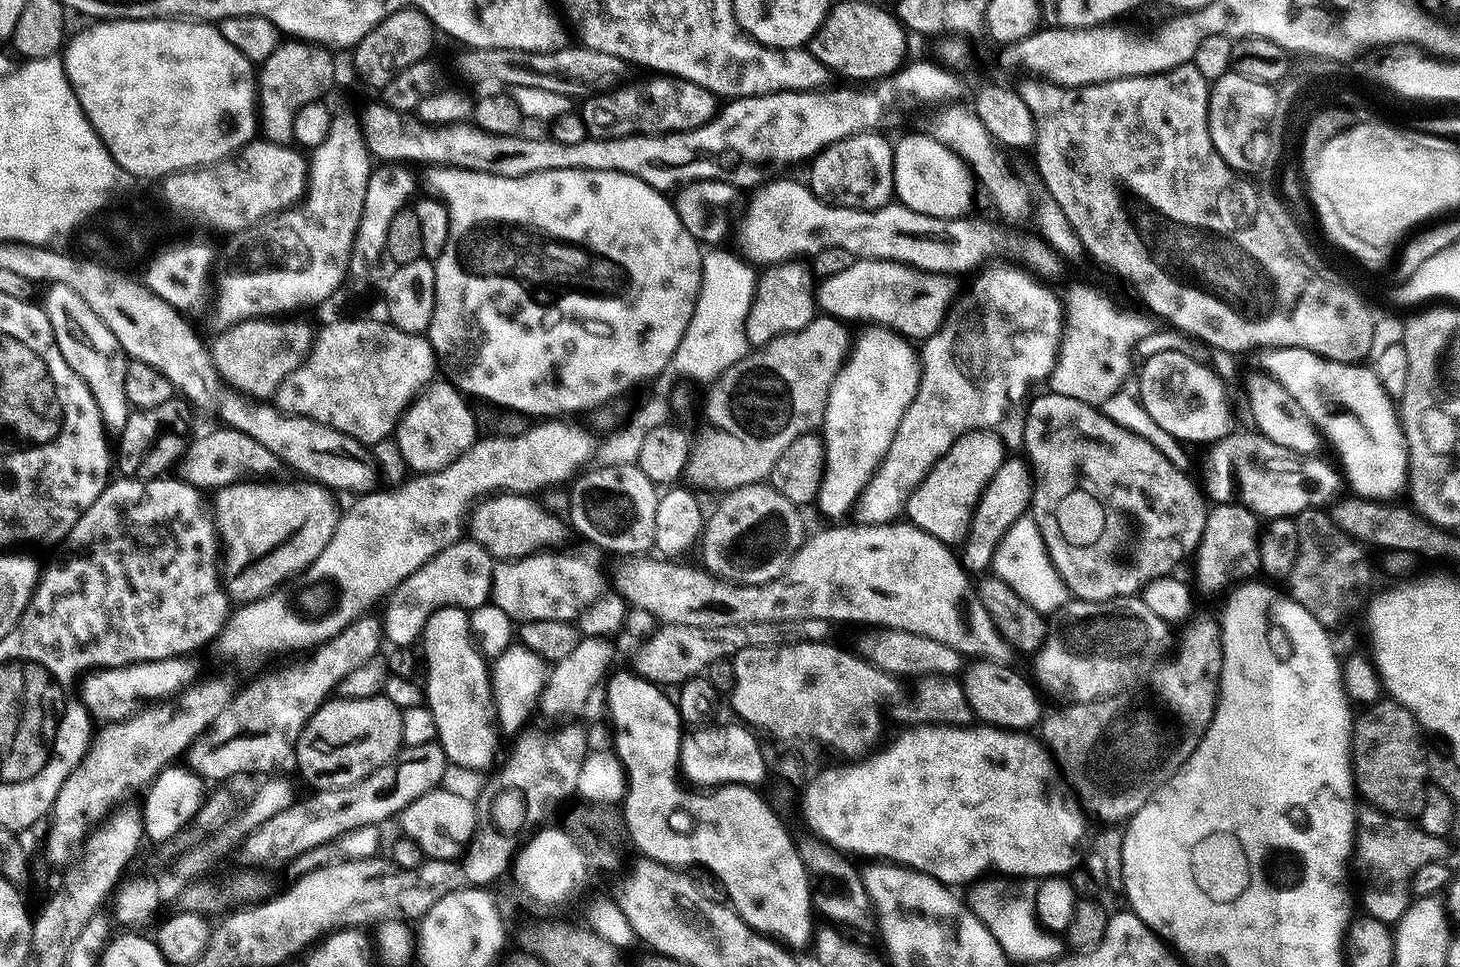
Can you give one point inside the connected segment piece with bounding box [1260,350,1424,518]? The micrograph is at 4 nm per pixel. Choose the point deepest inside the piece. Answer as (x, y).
(1377, 473)

